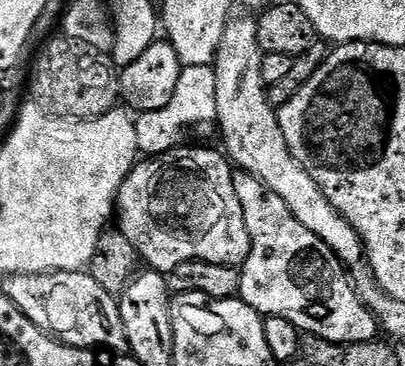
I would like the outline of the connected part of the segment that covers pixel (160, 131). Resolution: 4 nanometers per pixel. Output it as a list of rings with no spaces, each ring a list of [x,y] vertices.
[[[190,66],[184,68],[174,88],[170,102],[164,108],[157,111],[146,111],[135,119],[136,135],[138,136],[138,151],[144,156],[155,156],[164,154],[167,150],[177,149],[185,141],[184,133],[192,130],[195,126],[204,126],[215,123],[216,109],[218,108],[218,96],[216,95],[216,71],[212,66]]]

